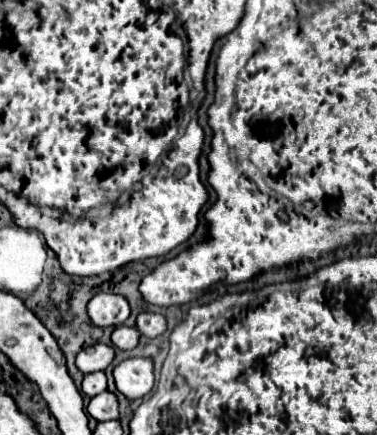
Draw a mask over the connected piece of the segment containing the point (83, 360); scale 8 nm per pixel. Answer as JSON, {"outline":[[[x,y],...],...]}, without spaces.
{"outline":[[[102,343],[90,345],[86,349],[82,349],[76,355],[76,367],[86,375],[86,373],[94,373],[94,371],[104,371],[114,359],[114,349]]]}

